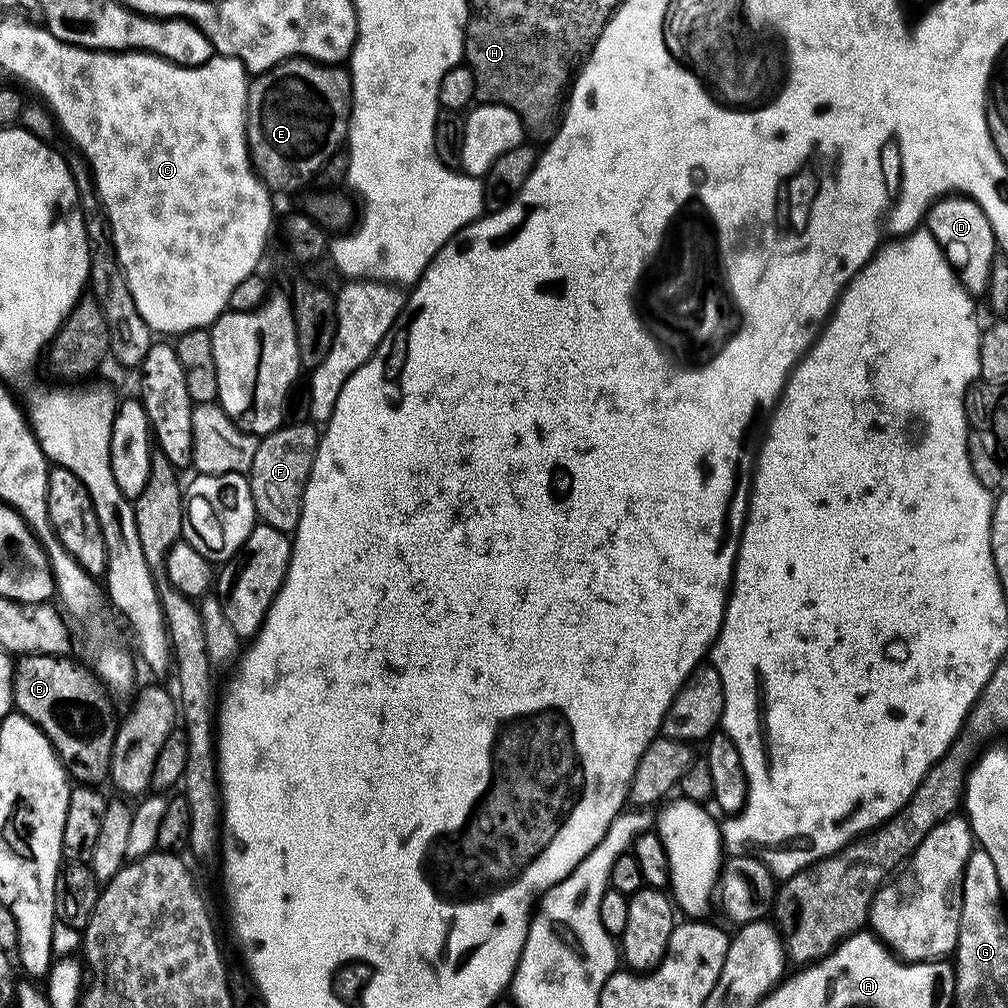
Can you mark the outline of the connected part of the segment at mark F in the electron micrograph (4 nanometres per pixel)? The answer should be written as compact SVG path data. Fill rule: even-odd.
M288 422L257 443L254 462L247 473L248 485L252 491L257 517L279 532L295 533L304 505L304 488L312 473L312 463L320 438L321 433L315 423Z

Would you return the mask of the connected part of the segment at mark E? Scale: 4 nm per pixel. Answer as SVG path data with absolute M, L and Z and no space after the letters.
M293 58L284 60L280 64L275 64L267 72L261 72L249 83L248 86L248 156L252 159L252 167L255 168L257 176L260 177L269 193L276 192L296 192L299 188L304 188L324 167L328 164L328 159L336 151L345 147L348 138L348 124L352 121L352 77L349 69L335 64L318 64L314 60L303 58Z

